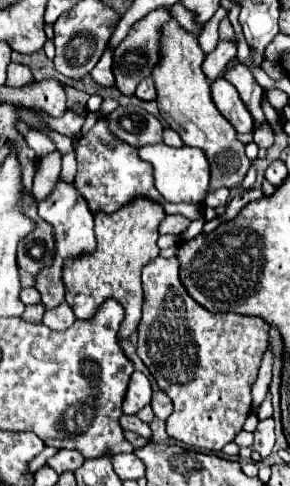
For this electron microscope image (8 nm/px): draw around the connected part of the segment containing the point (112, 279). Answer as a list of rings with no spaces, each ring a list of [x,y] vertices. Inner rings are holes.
[[[137,201],[127,205],[111,215],[97,213],[95,215],[95,235],[97,249],[93,255],[79,257],[75,261],[67,261],[67,269],[63,271],[65,281],[65,301],[77,315],[77,319],[91,319],[99,305],[107,299],[115,299],[125,309],[125,319],[119,327],[119,341],[127,339],[139,325],[141,305],[143,305],[143,289],[141,289],[141,269],[159,255],[157,239],[159,239],[159,221],[163,221],[163,209],[159,205],[151,205],[151,201]]]

